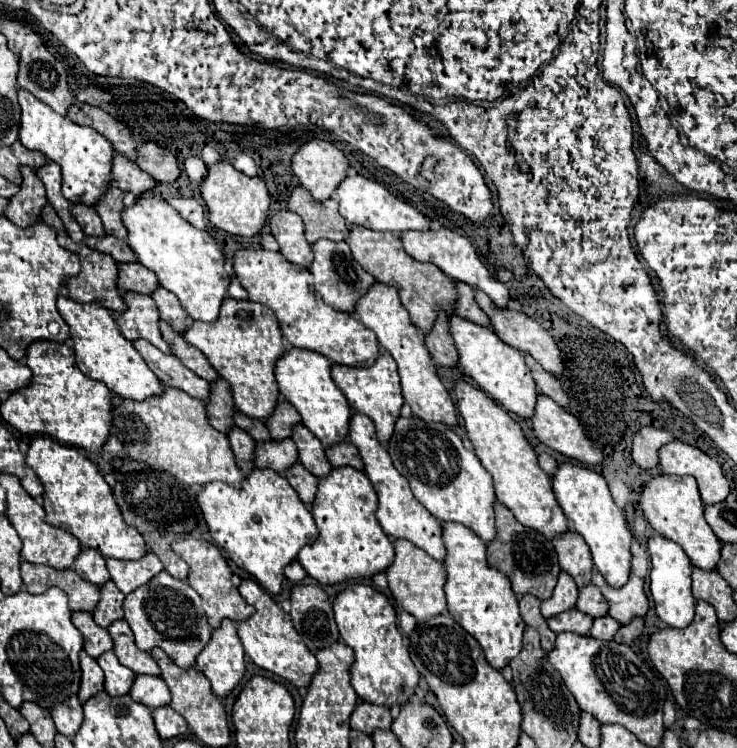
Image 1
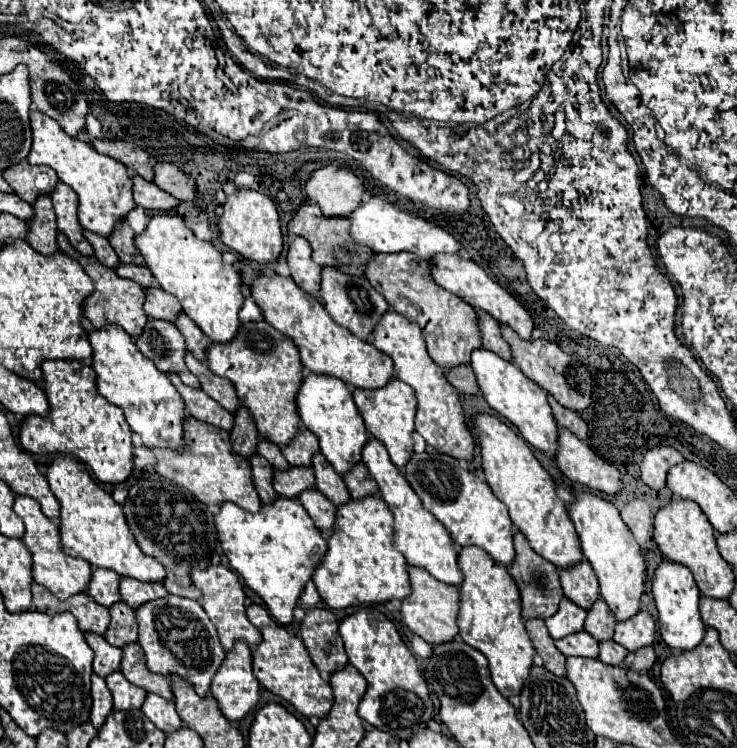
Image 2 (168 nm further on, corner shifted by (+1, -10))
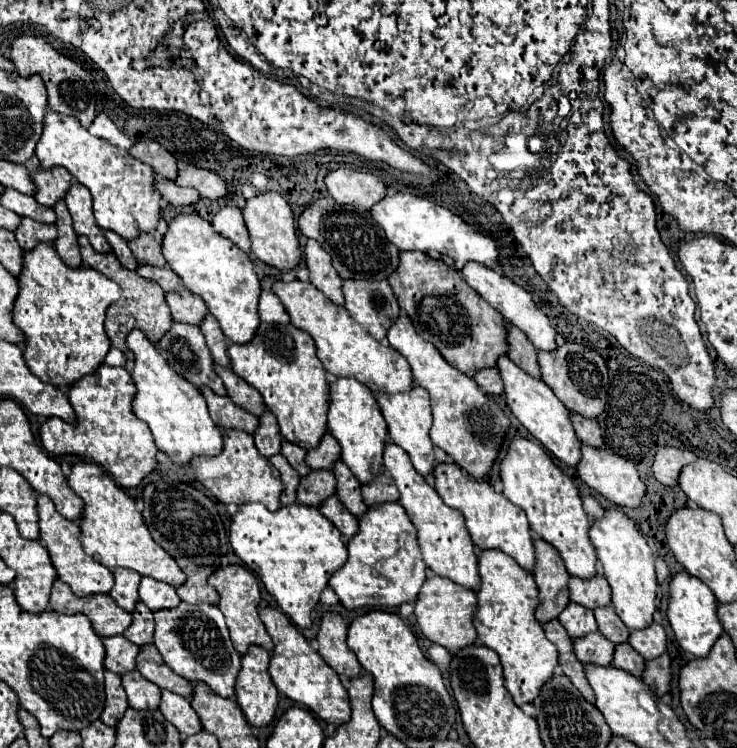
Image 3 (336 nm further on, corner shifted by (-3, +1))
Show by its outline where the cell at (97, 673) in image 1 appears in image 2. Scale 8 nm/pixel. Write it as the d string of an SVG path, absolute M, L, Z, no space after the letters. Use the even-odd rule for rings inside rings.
M92 674L92 708L90 708L90 724L100 728L104 724L104 716L112 710L112 694L98 674Z

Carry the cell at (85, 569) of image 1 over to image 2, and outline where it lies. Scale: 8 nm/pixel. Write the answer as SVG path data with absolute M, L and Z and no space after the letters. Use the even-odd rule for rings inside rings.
M94 568L86 594L90 594L98 604L110 608L116 600L120 600L118 582L120 582L120 576L116 572L104 570L104 568Z

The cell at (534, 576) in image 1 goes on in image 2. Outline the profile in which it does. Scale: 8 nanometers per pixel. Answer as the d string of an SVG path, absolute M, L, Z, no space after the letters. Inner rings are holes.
M514 532L514 550L516 550L516 558L512 560L512 564L508 566L508 574L514 578L518 590L520 590L520 600L522 600L522 618L550 618L556 610L558 604L562 600L562 586L558 580L558 568L548 562L546 558L542 558L540 554L536 554L530 544L526 542L522 532Z

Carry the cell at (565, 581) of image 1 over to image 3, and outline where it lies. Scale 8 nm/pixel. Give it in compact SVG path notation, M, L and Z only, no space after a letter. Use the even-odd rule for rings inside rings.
M570 603L568 609L564 609L564 613L560 613L558 621L564 625L564 629L568 631L568 635L572 639L580 639L580 637L598 629L594 613L590 609L584 609L582 605L576 605L576 603Z

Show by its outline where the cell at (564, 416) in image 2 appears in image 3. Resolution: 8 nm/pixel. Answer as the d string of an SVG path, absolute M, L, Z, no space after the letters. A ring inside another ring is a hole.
M572 413L570 419L572 419L572 425L576 429L578 439L584 445L590 445L590 447L596 447L596 449L602 449L604 447L602 429L600 429L600 425L598 425L596 419L586 419L586 417L580 417L576 413Z

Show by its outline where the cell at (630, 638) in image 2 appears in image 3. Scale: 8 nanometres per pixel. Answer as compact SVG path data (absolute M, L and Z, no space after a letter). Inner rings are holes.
M652 623L648 629L640 629L640 633L630 633L628 643L646 661L652 661L666 651L666 633L658 623Z

